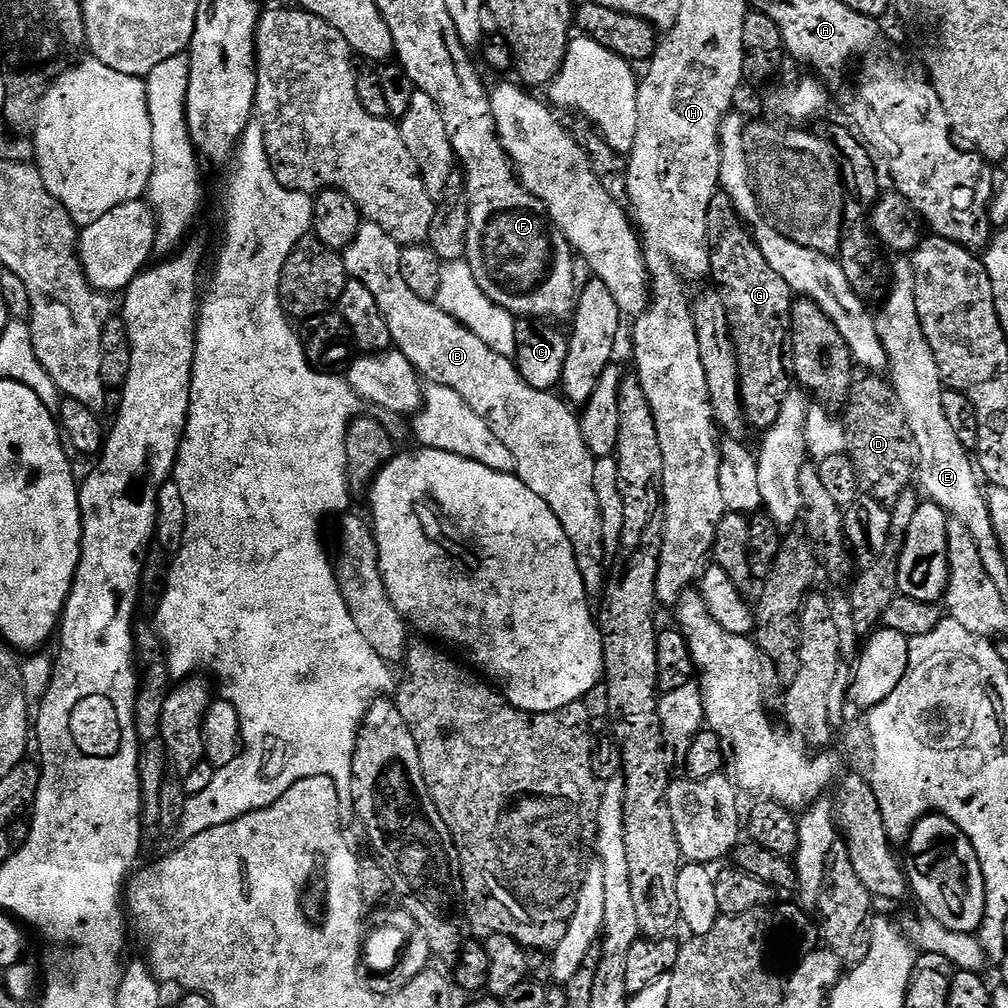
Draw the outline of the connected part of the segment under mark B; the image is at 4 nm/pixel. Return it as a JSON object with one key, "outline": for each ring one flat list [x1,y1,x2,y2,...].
{"outline":[[364,222,361,223,354,242,344,249,342,255,349,277,362,282,362,286,368,287,370,294,374,294,378,310,382,310,382,318,386,318,386,326,390,326,393,345,415,366,417,373,425,381,459,394,466,406,470,406,470,410,474,410,474,414,478,414,488,423,490,430,494,430,498,442,502,442,502,446,506,446,506,450,514,454,515,475,519,476,523,484,530,486,530,490,534,490,534,494,538,494,538,498,542,498,542,502,546,502,546,506,554,510,558,522,562,522,562,530,566,530,566,538,570,538,570,546,578,562,578,574,582,574,582,582,589,597,603,597,606,587,606,549,602,538,598,496,594,494,594,466,597,457,592,455,582,438,580,416,572,413,575,411,555,391,534,390,534,386,521,378,515,363,509,357,490,350,486,342,482,342,465,324,458,323,453,316,443,312,439,304,418,298,418,294,411,292,410,286,406,286,402,279,400,250,401,245,390,238,390,234,382,230,382,226]]}

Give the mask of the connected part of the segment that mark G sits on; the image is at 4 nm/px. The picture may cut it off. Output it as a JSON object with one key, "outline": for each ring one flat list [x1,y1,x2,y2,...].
{"outline":[[718,190,714,198,710,198,708,211,708,234,712,237,710,280,722,298,722,306,726,306,726,318,732,335,732,345,740,359,740,401,744,404,744,413,753,429,765,430,774,426,778,418,779,406,789,391,794,388,794,380,790,375,790,364,786,359,786,349,790,344,792,330,792,305,794,293,774,270,770,270,770,262,762,258,762,250,756,245,752,233,736,212,734,202,730,202,723,190]]}

